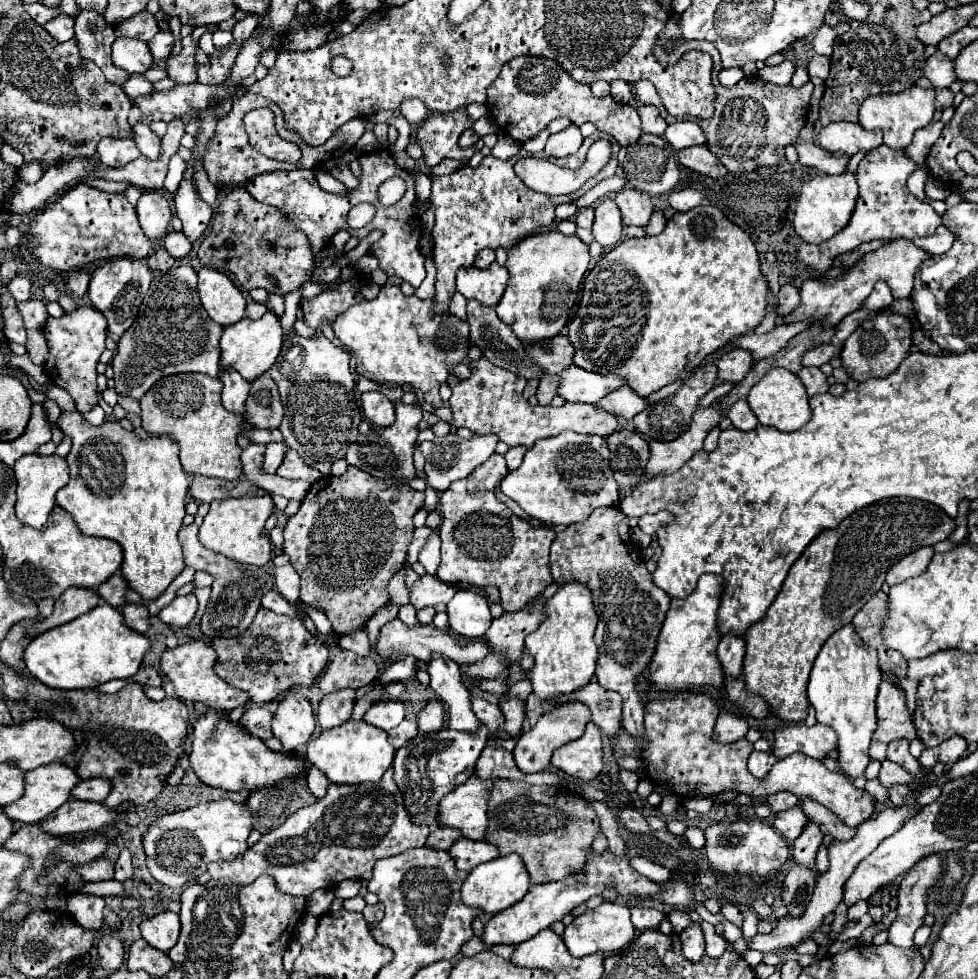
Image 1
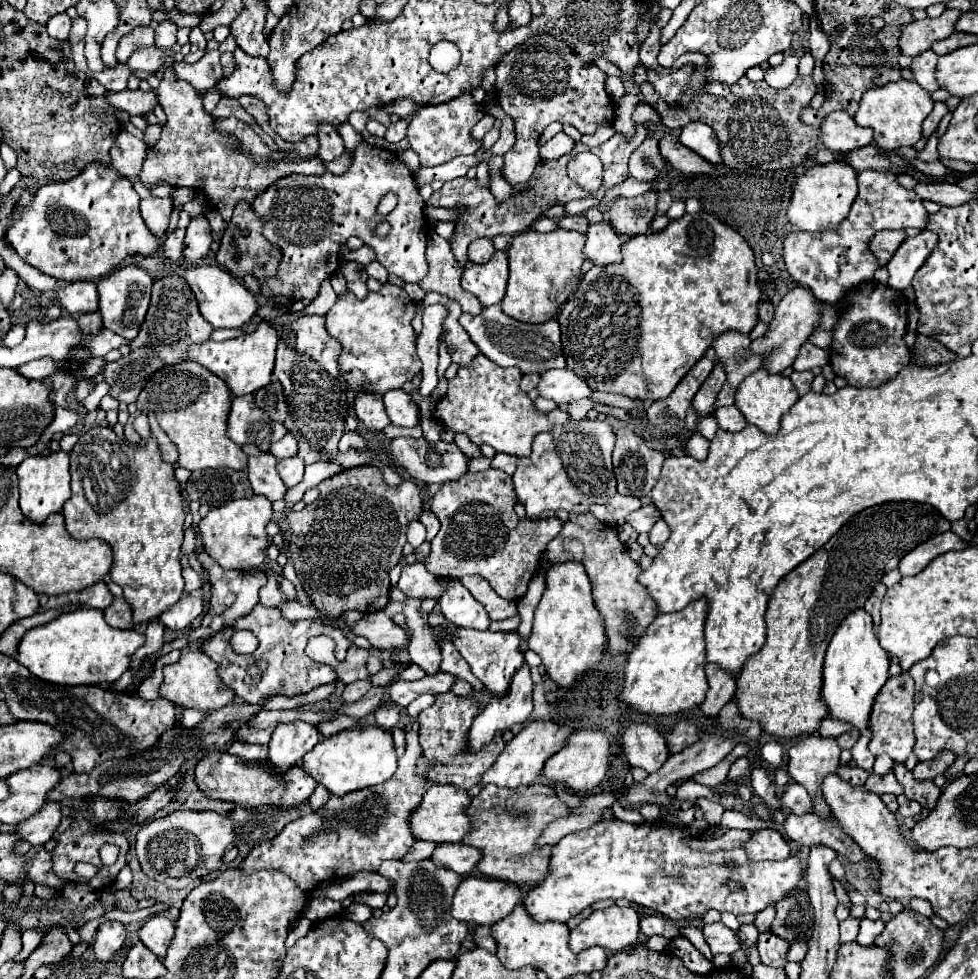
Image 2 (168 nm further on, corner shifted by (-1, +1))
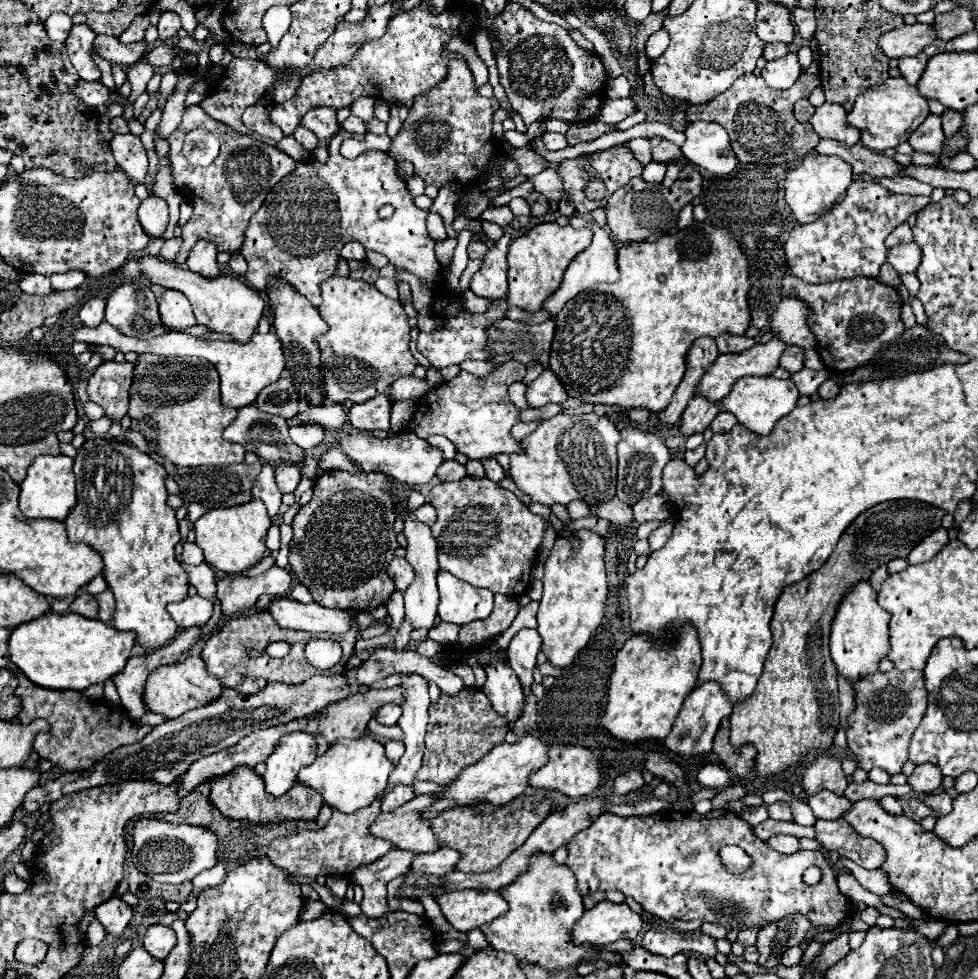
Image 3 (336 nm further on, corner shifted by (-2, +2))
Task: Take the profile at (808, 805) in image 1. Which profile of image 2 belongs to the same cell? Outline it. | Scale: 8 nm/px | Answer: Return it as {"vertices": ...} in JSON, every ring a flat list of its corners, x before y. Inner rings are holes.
{"vertices":[[823,735,797,737,797,741,789,747,789,753,787,753,789,755,787,771,789,771,791,779,807,789,807,793,813,799,813,811,811,813,815,813,817,817,823,817,823,819,831,819,833,813,831,813,831,807,827,805,827,801,823,799,819,785,827,773,835,773,835,769,839,767,839,753,841,753,841,747,837,745,837,739,835,737,823,737]]}

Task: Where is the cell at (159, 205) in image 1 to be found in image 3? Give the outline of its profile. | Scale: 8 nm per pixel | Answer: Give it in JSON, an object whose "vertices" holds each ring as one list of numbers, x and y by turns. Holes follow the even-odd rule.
{"vertices":[[148,196,138,210,138,220,140,220,142,228,146,230,146,234,150,234,152,238,162,236,162,232,168,226,168,204,166,204,166,200,162,200,158,196]]}

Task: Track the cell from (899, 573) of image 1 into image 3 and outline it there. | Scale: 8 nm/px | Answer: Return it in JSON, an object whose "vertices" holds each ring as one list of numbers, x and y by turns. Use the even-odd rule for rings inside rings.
{"vertices":[[938,528,938,530,934,530,930,536,926,536,926,538,908,554,908,562,910,562,910,564,928,562,928,560,934,558,946,544,948,544,948,532,946,532,946,528]]}

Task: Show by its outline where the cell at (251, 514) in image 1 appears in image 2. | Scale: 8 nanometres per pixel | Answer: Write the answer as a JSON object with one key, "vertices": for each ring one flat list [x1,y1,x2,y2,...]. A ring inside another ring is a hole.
{"vertices":[[253,495,251,499,235,499,223,507,215,507,199,523,199,537,207,553,223,569,255,569,267,557,269,537,265,525,271,521,273,509,271,501,263,495]]}

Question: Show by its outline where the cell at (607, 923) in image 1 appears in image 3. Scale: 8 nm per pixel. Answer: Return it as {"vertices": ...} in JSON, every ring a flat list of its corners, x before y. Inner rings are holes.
{"vertices":[[602,900,594,904,590,910,582,914,582,918,574,924,574,944,610,944,616,940,634,940,642,930,642,918,636,914,626,902,614,904,610,900]]}

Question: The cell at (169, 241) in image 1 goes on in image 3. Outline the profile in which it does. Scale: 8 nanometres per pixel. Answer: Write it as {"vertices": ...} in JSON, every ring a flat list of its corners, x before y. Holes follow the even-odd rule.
{"vertices":[[170,238,170,240,166,240,166,242,162,244,162,248,160,248,160,256,162,256,164,260,174,260,176,254,178,254,178,250,180,250,180,244,182,244,180,238]]}

